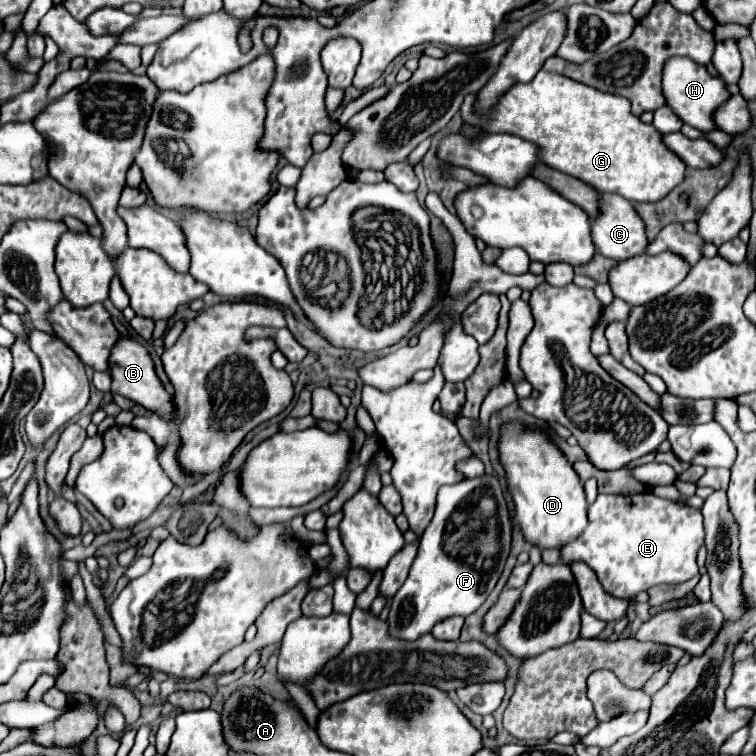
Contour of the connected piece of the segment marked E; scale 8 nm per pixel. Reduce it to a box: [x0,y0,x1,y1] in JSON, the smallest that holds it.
[562,493,704,599]

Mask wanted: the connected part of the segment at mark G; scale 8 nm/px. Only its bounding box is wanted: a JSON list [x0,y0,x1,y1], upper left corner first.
[462,71,684,203]

